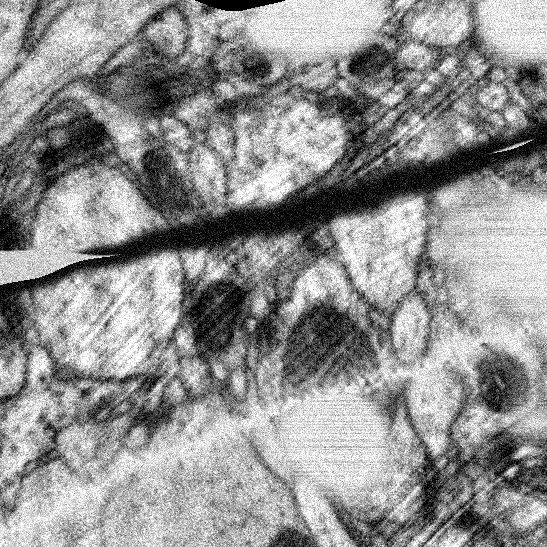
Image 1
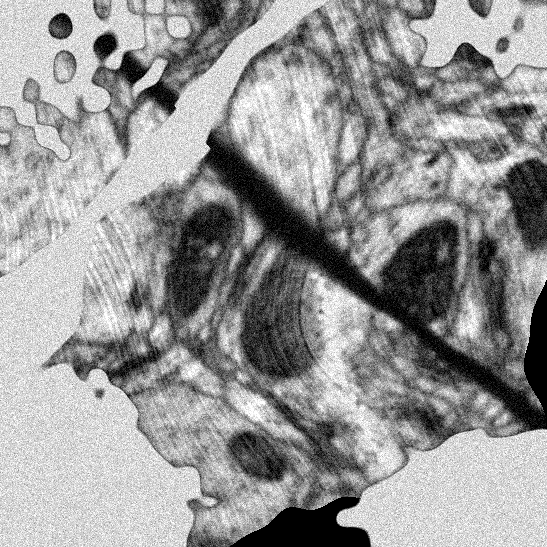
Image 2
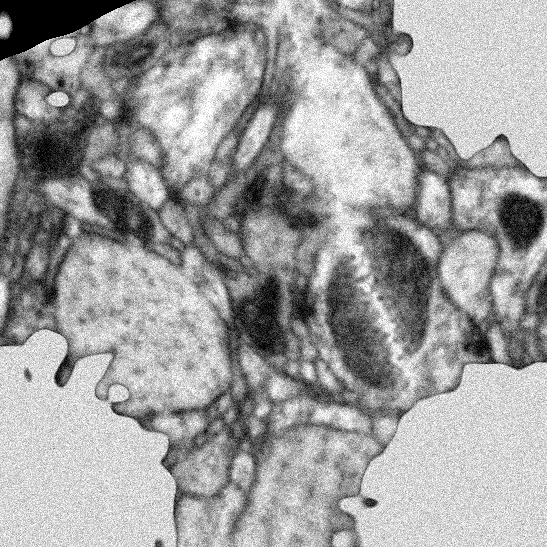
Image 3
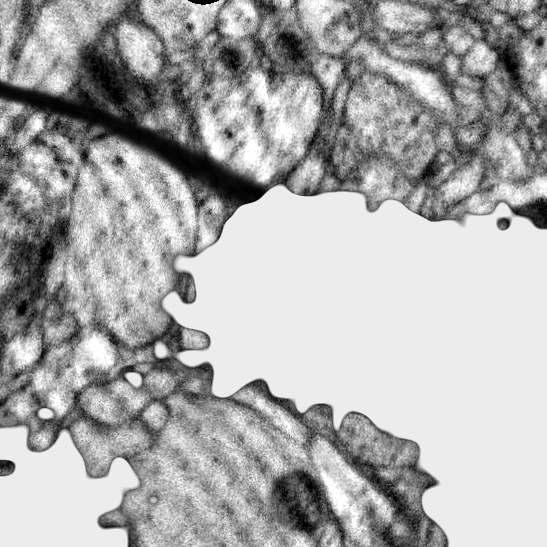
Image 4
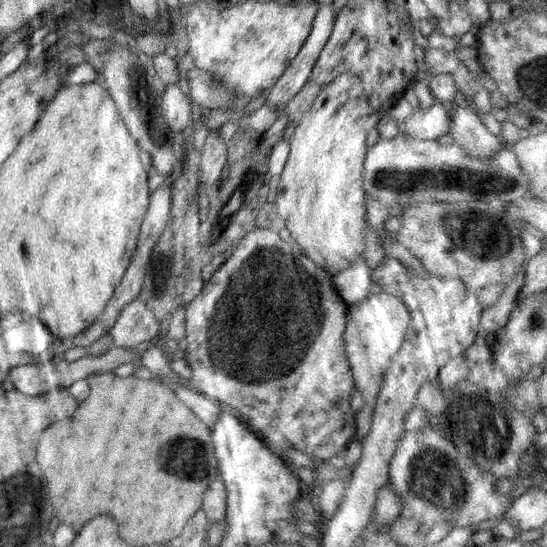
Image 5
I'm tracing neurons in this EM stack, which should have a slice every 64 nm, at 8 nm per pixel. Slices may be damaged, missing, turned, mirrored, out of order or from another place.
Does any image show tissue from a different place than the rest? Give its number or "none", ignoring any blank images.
none

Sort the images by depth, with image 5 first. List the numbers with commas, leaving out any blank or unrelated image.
5, 4, 3, 1, 2

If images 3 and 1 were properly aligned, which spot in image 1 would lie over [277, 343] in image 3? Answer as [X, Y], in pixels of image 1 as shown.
[219, 337]

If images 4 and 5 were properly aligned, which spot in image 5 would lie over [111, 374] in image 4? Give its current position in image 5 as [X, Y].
[43, 357]

